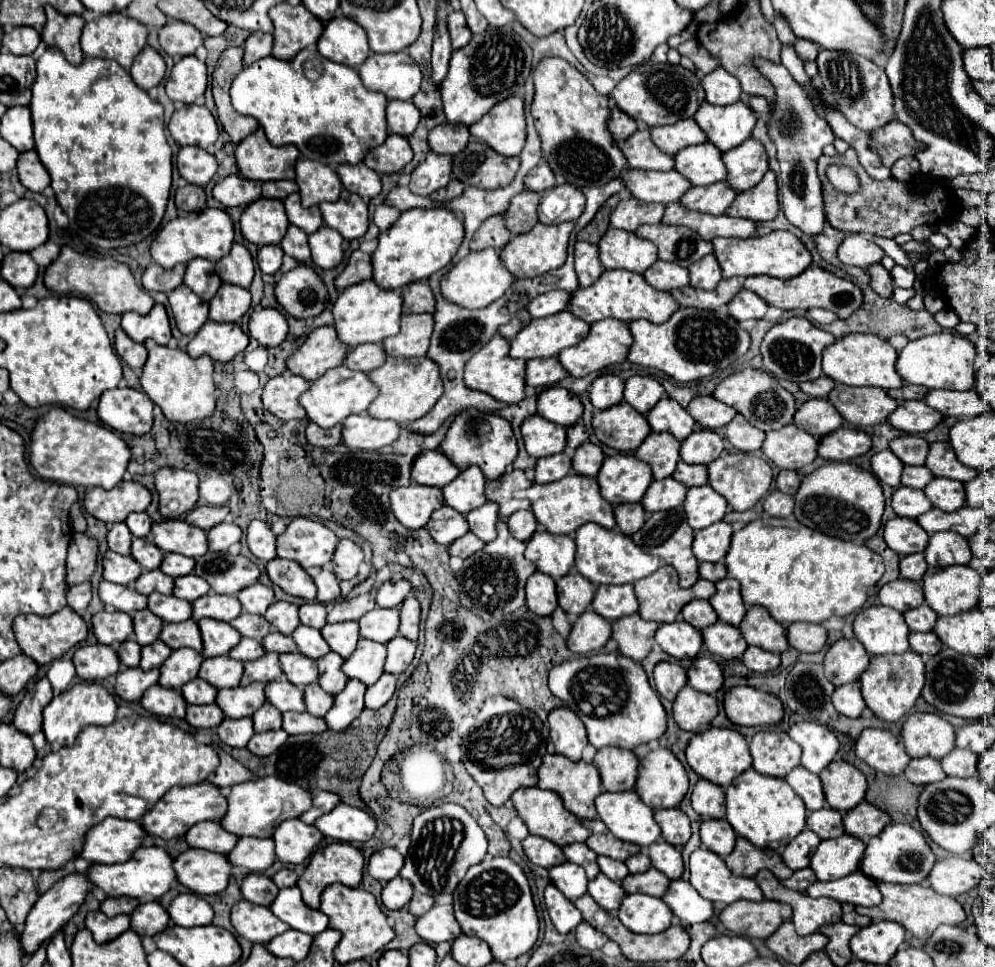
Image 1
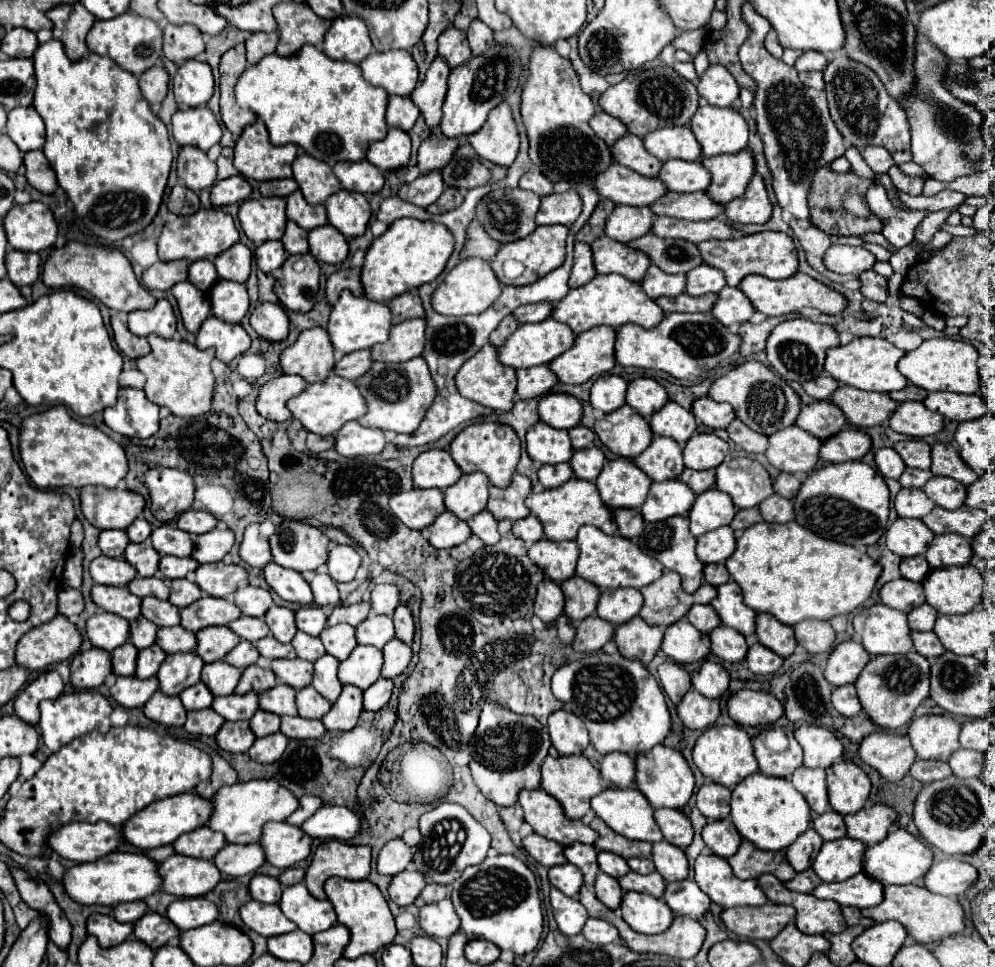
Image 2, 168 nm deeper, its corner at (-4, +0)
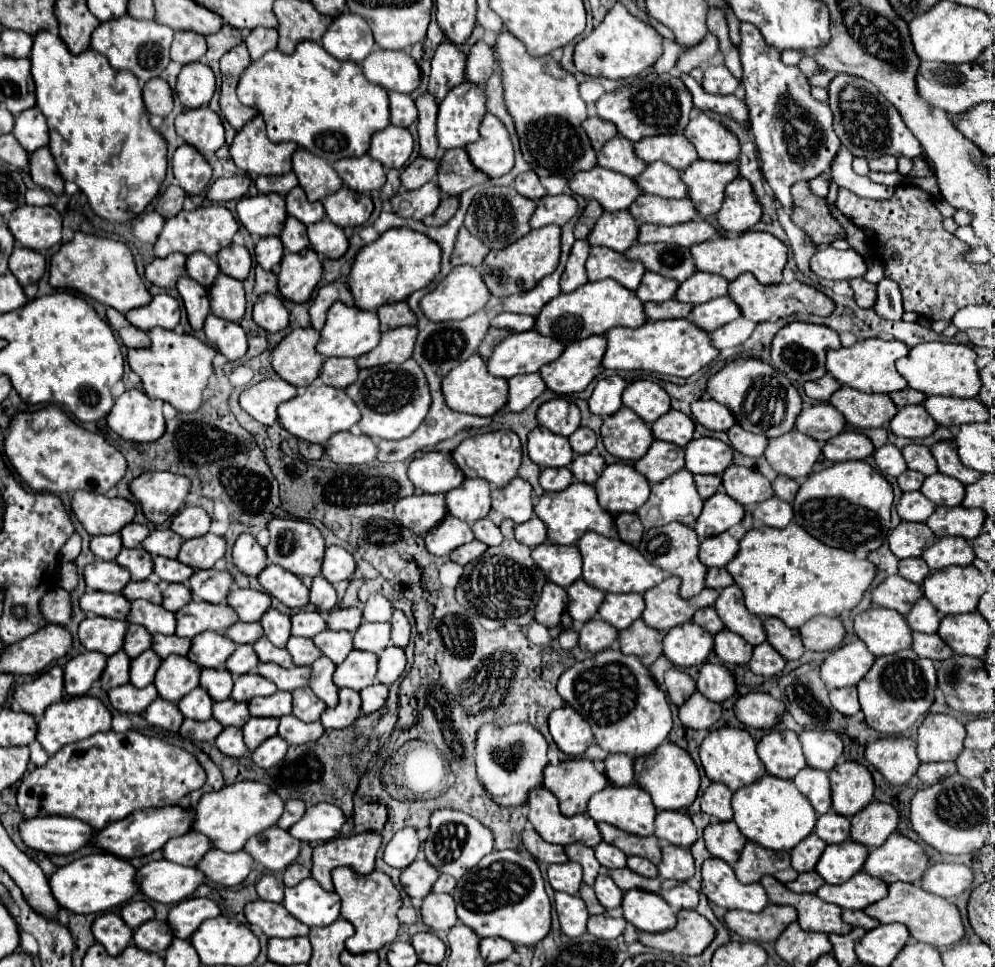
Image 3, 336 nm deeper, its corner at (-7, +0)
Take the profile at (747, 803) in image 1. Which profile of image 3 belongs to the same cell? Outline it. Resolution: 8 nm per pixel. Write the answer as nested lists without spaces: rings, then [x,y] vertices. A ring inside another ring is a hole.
[[[765,774],[757,782],[739,788],[733,794],[733,812],[733,820],[743,836],[761,846],[767,846],[769,850],[795,848],[805,836],[813,832],[813,826],[817,822],[817,812],[813,810],[809,800],[799,794],[797,786],[793,786],[793,780],[775,778],[771,774]]]

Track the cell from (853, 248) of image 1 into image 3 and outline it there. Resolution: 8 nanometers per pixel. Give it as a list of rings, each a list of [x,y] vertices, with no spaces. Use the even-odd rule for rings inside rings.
[[[821,246],[811,258],[811,270],[819,278],[827,280],[851,280],[867,272],[865,260],[855,250],[837,250],[833,246]]]

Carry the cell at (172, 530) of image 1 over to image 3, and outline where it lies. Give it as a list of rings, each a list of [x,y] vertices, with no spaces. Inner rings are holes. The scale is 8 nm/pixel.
[[[163,528],[163,530],[153,530],[145,542],[141,544],[151,556],[165,556],[165,558],[177,558],[181,544],[185,540],[175,534],[171,528]]]

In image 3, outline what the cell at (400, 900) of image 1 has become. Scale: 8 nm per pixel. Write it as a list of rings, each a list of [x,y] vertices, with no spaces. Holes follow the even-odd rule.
[[[415,860],[401,872],[401,886],[409,898],[425,898],[431,892],[433,882],[439,878],[437,870],[425,860]]]

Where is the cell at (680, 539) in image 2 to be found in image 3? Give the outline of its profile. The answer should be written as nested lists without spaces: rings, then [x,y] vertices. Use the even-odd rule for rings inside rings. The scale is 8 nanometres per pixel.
[[[671,522],[671,524],[659,526],[659,528],[649,528],[643,532],[643,538],[639,542],[639,552],[645,556],[647,562],[681,578],[681,596],[683,598],[693,598],[701,588],[705,588],[707,568],[697,558],[699,538],[691,526],[685,526],[681,522]]]

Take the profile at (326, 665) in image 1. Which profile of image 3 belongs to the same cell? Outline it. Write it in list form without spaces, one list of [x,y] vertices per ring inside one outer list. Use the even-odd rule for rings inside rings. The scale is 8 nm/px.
[[[321,656],[319,660],[315,660],[311,664],[311,680],[309,680],[309,688],[329,706],[335,708],[337,700],[339,700],[339,688],[333,682],[333,672],[335,672],[335,664],[327,658]]]

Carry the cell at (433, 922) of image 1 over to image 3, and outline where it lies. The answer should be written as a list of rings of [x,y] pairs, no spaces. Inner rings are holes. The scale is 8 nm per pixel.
[[[431,892],[423,898],[421,916],[423,916],[423,922],[431,930],[449,932],[457,924],[455,900],[449,894],[433,894]]]

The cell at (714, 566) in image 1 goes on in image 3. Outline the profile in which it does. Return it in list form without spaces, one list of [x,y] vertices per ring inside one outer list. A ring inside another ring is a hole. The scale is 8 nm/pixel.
[[[709,568],[707,570],[707,576],[705,576],[705,586],[707,588],[721,590],[721,588],[727,588],[731,584],[733,584],[733,578],[725,568]]]

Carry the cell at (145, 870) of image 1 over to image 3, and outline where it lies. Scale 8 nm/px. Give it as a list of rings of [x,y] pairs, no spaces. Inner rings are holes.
[[[89,854],[89,856],[77,858],[71,864],[61,866],[49,878],[49,886],[55,900],[61,904],[61,908],[67,908],[75,914],[105,912],[113,906],[129,902],[133,894],[139,892],[137,870],[127,860],[117,858],[113,854]]]

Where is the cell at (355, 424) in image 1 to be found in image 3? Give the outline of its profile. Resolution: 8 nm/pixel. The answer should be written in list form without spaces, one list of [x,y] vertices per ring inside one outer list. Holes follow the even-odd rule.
[[[349,430],[333,434],[325,444],[325,454],[337,464],[365,464],[377,458],[379,446],[367,434],[353,434]]]

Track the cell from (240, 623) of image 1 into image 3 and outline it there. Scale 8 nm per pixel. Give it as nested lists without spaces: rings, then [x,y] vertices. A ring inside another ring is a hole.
[[[237,622],[225,632],[235,644],[253,644],[263,636],[263,628],[259,622]]]

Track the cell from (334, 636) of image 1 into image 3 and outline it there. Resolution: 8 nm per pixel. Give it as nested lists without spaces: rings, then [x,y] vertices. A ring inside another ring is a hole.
[[[323,630],[313,638],[315,646],[321,648],[321,652],[331,658],[335,664],[341,664],[347,654],[353,650],[353,636],[345,630]]]

